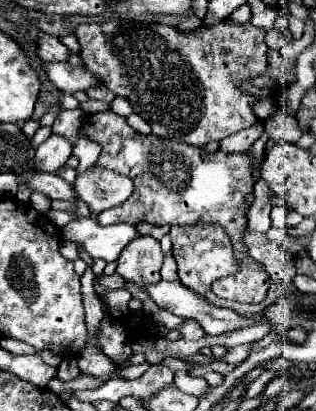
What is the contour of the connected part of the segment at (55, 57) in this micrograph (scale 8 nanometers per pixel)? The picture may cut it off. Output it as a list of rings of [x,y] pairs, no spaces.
[[[40,34],[38,40],[38,54],[44,62],[68,62],[70,50],[56,38],[48,34]]]

